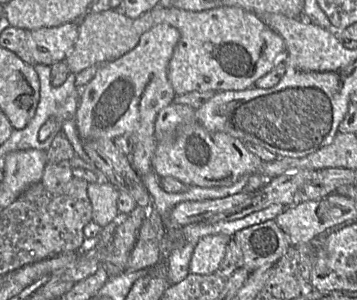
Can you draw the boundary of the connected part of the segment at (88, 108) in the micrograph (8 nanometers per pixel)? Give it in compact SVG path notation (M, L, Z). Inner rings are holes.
M164 23L155 25L154 27L152 27L150 30L145 32L140 37L140 40L135 48L133 48L126 54L122 55L121 57L115 59L114 61L99 65L98 71L97 71L95 77L87 85L85 85L85 87L83 87L81 89L79 105L77 107L75 117L74 117L80 137L83 139L110 139L110 140L113 140L114 138L116 138L118 136L122 136L122 135L131 136L133 139L133 142L134 142L134 150L131 155L128 155L128 159L130 161L131 166L134 168L134 170L137 172L137 174L141 178L144 175L151 172L153 169L152 160L153 160L154 153L158 146L158 141L155 136L156 117L161 109L172 104L173 99L176 96L176 93L175 93L175 91L172 87L172 84L170 83L170 80L168 78L168 65L169 65L169 61L172 57L172 54L174 52L174 49L175 49L179 39L180 39L180 32L177 28L175 28L169 24L164 24Z

